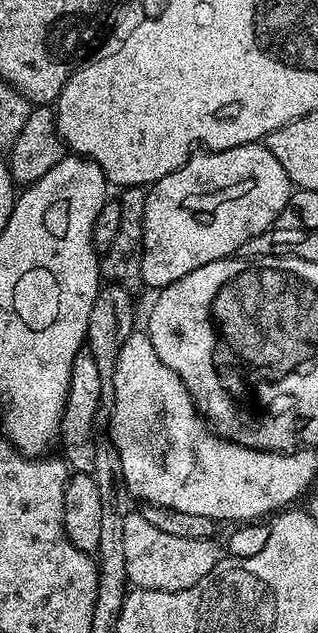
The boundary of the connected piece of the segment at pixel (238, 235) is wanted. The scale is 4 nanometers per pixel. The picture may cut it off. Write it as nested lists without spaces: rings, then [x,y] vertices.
[[[263,142],[238,145],[234,149],[226,149],[225,151],[208,151],[207,153],[193,154],[192,158],[187,159],[177,171],[162,177],[158,182],[151,184],[147,188],[148,196],[144,206],[144,252],[142,253],[142,269],[140,270],[143,286],[153,287],[153,289],[169,287],[174,281],[186,277],[186,273],[194,273],[194,269],[202,269],[202,265],[210,265],[210,261],[235,256],[240,247],[246,245],[246,241],[258,237],[263,231],[272,230],[273,221],[288,208],[293,190],[292,183],[286,177],[286,169],[282,169],[282,165],[278,165],[274,153],[270,153],[270,149]]]

